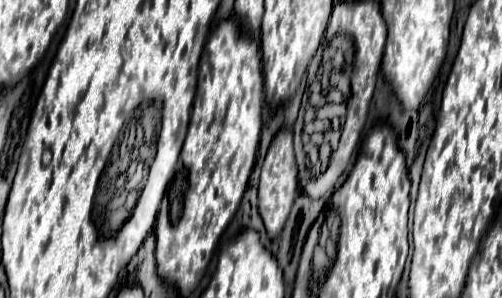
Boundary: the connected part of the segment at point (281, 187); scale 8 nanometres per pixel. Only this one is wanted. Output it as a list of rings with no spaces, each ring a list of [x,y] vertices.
[[[280,129],[276,137],[272,139],[270,149],[266,153],[262,173],[260,173],[260,187],[258,187],[258,211],[272,239],[280,235],[284,221],[290,213],[290,207],[296,199],[296,193],[298,193],[298,169],[296,169],[296,159],[294,159],[294,149],[292,149],[292,131]]]

